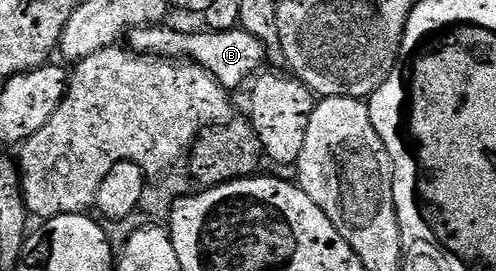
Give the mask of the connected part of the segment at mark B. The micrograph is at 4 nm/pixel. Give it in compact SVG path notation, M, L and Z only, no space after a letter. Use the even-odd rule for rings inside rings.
M168 26L134 27L126 36L127 46L138 55L155 55L158 59L177 61L189 59L207 69L230 93L235 92L235 87L242 86L244 82L247 84L261 70L259 67L265 66L266 49L254 35L246 33L243 29L234 31L199 29L200 31L192 31L187 35L184 31L175 31Z

